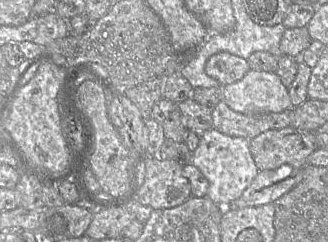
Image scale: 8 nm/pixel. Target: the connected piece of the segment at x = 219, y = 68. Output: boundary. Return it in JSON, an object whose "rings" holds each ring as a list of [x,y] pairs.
{"rings":[[[223,51],[210,56],[204,68],[222,87],[241,80],[249,69],[246,59]]]}

